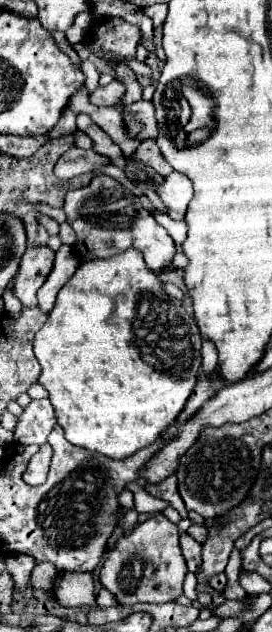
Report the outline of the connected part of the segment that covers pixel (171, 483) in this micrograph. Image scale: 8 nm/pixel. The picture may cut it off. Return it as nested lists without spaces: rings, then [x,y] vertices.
[[[169,475],[167,479],[159,481],[159,483],[145,483],[143,485],[145,491],[153,497],[159,497],[159,499],[165,499],[171,503],[171,507],[175,507],[181,517],[187,517],[187,509],[185,509],[185,503],[181,501],[181,495],[177,491],[177,477],[175,475]]]

